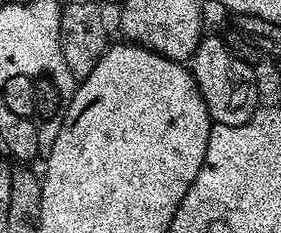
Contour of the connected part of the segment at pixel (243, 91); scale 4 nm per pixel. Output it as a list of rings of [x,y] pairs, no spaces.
[[[203,37],[188,69],[200,88],[200,96],[210,113],[211,123],[220,126],[239,126],[254,115],[260,105],[258,82],[254,79],[255,67],[230,51],[229,45],[218,38]]]

